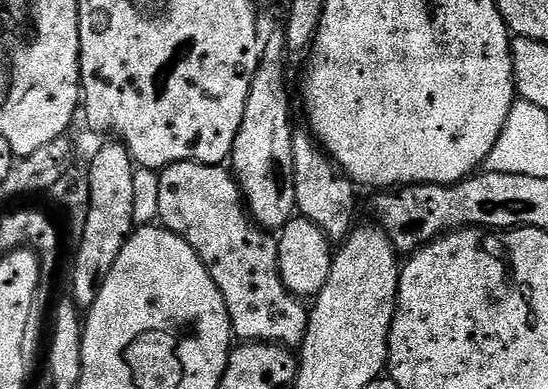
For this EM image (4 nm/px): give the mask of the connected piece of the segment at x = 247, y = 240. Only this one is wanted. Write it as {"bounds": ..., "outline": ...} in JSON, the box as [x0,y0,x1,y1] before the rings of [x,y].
{"bounds":[158,161,310,346],"outline":[[[185,161],[161,170],[158,173],[158,182],[160,183],[158,221],[161,228],[175,233],[180,239],[184,239],[184,243],[188,243],[188,247],[192,247],[192,251],[196,251],[196,255],[212,275],[220,295],[224,295],[233,336],[242,343],[301,346],[310,318],[307,306],[302,306],[305,304],[290,293],[288,287],[284,287],[278,262],[278,237],[252,223],[233,172],[225,164],[205,165]]]}

